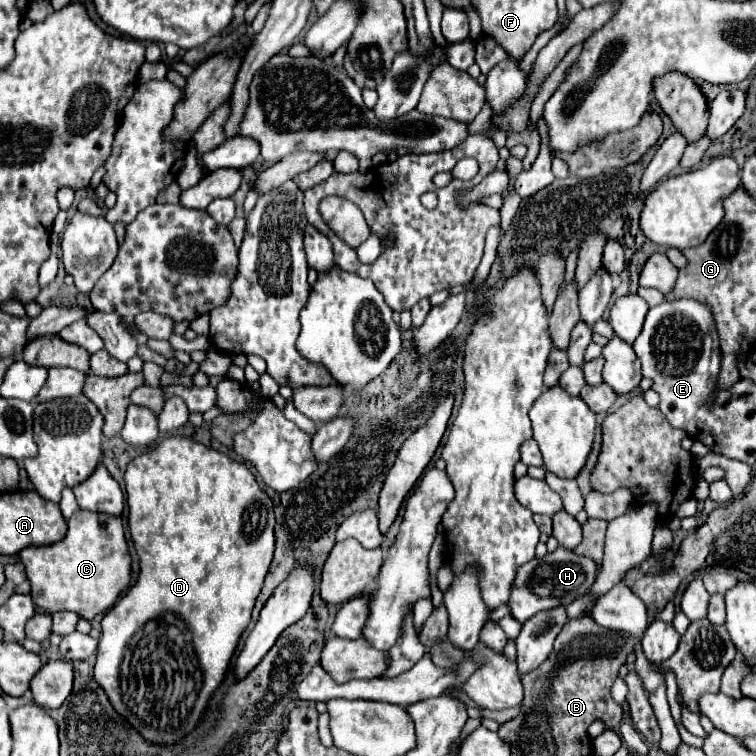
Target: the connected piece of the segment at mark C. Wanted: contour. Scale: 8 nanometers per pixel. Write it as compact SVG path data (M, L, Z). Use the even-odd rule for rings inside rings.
M76 510L68 520L68 532L60 542L48 546L26 546L20 552L26 574L32 586L30 596L36 606L48 614L70 610L86 620L106 612L114 606L118 596L130 584L128 544L122 530L122 520L112 514L96 514L90 510Z

